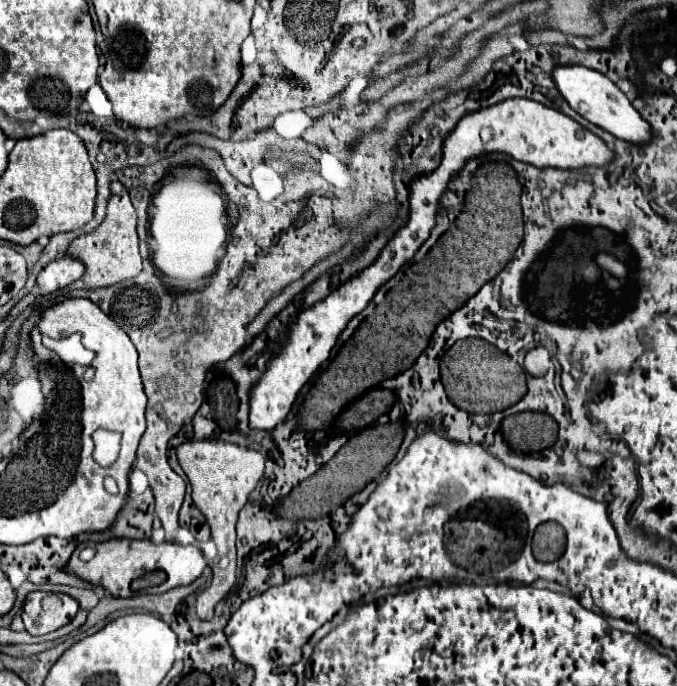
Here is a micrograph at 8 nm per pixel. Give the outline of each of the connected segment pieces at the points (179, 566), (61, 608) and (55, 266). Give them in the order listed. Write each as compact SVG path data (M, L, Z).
M108 539L102 543L96 543L94 549L98 551L96 557L88 563L82 563L78 555L78 551L74 551L72 559L74 559L74 567L76 573L96 585L106 587L114 597L130 597L132 589L130 583L132 579L140 577L142 573L154 571L154 569L162 569L168 575L168 585L164 583L164 591L172 589L172 587L180 587L180 585L188 585L194 579L198 579L206 567L204 561L204 553L196 547L196 545L180 545L180 543L154 543L152 539Z
M32 591L22 605L22 621L28 633L46 635L68 625L78 609L78 601L72 595Z
M64 255L62 259L50 261L38 275L38 285L40 285L40 293L54 293L56 289L62 289L70 283L74 283L76 279L80 279L86 273L86 267L80 259Z

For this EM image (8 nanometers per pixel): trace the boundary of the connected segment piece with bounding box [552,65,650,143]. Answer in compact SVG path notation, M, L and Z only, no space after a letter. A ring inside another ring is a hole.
M558 65L552 71L554 85L558 93L568 101L568 105L588 119L590 123L606 129L608 133L616 135L618 139L630 143L646 143L650 141L650 125L642 119L642 115L632 107L628 97L600 71L582 67L582 65Z

